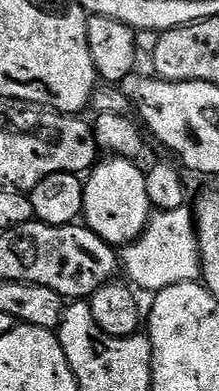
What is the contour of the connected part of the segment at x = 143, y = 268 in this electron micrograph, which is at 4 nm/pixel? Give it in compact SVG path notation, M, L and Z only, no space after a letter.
M183 205L174 210L156 211L140 236L120 251L119 262L123 274L130 279L125 278L138 291L156 292L175 284L198 281L201 278L201 249L197 243L197 227L192 209Z

